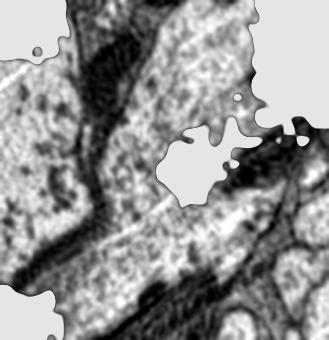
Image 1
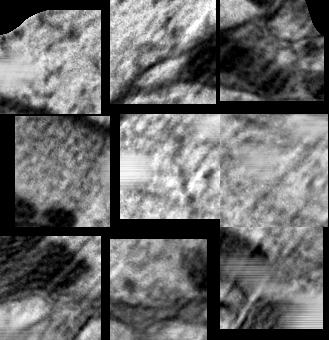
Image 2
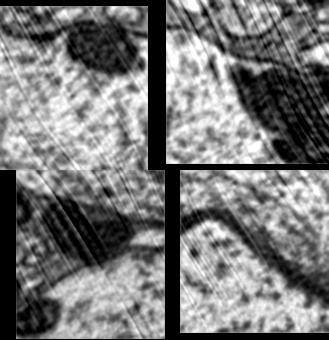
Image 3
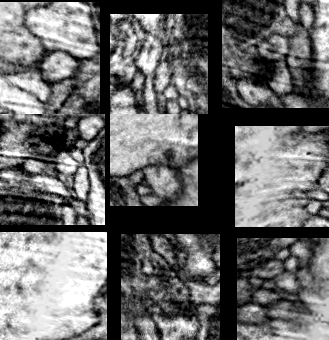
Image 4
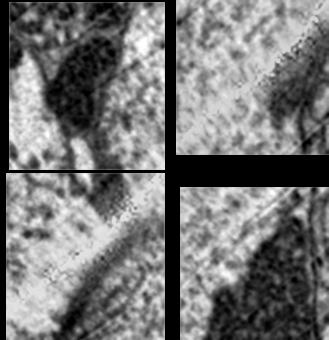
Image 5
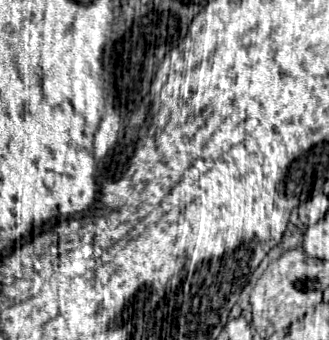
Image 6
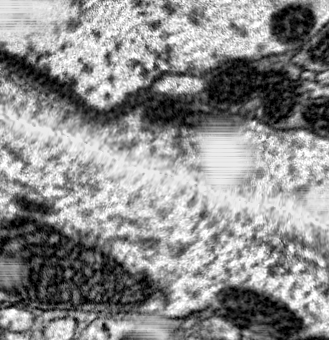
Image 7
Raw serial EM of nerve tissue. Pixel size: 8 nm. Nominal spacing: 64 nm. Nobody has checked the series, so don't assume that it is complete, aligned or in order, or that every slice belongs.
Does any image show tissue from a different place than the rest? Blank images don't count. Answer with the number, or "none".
4

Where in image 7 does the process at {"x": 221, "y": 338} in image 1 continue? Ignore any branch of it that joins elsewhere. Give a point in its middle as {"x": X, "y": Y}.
{"x": 11, "y": 318}

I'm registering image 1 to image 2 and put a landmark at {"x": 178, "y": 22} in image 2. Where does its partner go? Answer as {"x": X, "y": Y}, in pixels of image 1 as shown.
{"x": 53, "y": 103}

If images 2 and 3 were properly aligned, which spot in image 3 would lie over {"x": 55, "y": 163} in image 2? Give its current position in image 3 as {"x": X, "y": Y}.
{"x": 302, "y": 206}

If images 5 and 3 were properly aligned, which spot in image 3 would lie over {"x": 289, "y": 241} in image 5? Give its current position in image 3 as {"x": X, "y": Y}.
{"x": 240, "y": 76}

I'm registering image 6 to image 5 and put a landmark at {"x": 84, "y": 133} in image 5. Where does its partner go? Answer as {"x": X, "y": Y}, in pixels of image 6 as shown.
{"x": 119, "y": 117}

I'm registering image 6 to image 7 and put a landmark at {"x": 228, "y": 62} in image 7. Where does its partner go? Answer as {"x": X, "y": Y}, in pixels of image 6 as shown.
{"x": 103, "y": 65}

